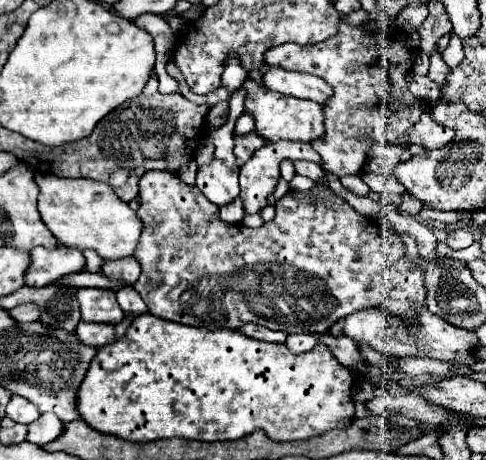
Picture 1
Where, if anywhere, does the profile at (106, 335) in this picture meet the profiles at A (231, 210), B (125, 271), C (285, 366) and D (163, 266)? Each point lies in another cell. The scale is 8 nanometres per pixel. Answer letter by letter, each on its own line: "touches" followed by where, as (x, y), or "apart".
A: apart
B: apart
C: touches (108, 344)
D: apart

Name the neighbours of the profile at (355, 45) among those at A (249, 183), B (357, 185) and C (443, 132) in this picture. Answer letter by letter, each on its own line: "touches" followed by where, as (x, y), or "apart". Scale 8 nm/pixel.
A: touches (316, 152)
B: touches (349, 175)
C: touches (413, 126)

